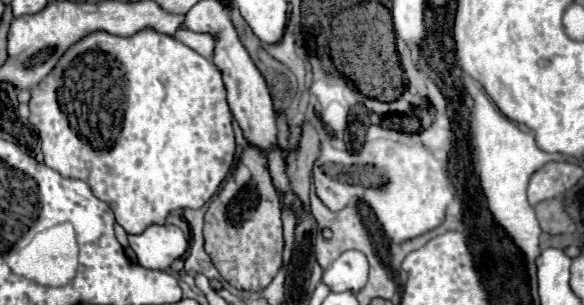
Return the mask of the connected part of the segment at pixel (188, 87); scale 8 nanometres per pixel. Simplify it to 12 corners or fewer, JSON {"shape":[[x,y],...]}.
{"shape":[[92,32],[32,88],[46,166],[128,234],[202,208],[236,142],[216,64]]}

